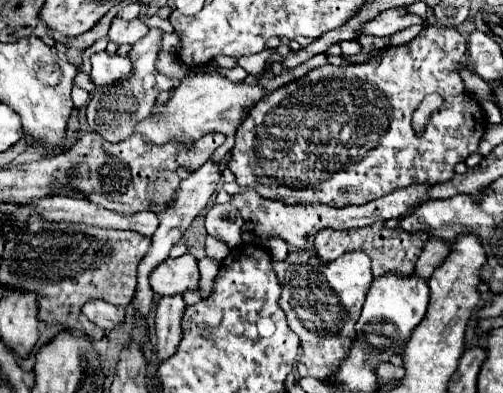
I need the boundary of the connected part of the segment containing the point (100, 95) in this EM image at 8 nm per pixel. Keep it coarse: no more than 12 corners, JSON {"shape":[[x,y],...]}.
{"shape":[[162,29],[130,51],[128,81],[96,87],[86,107],[92,131],[128,139],[160,91],[182,79],[154,69]]}

